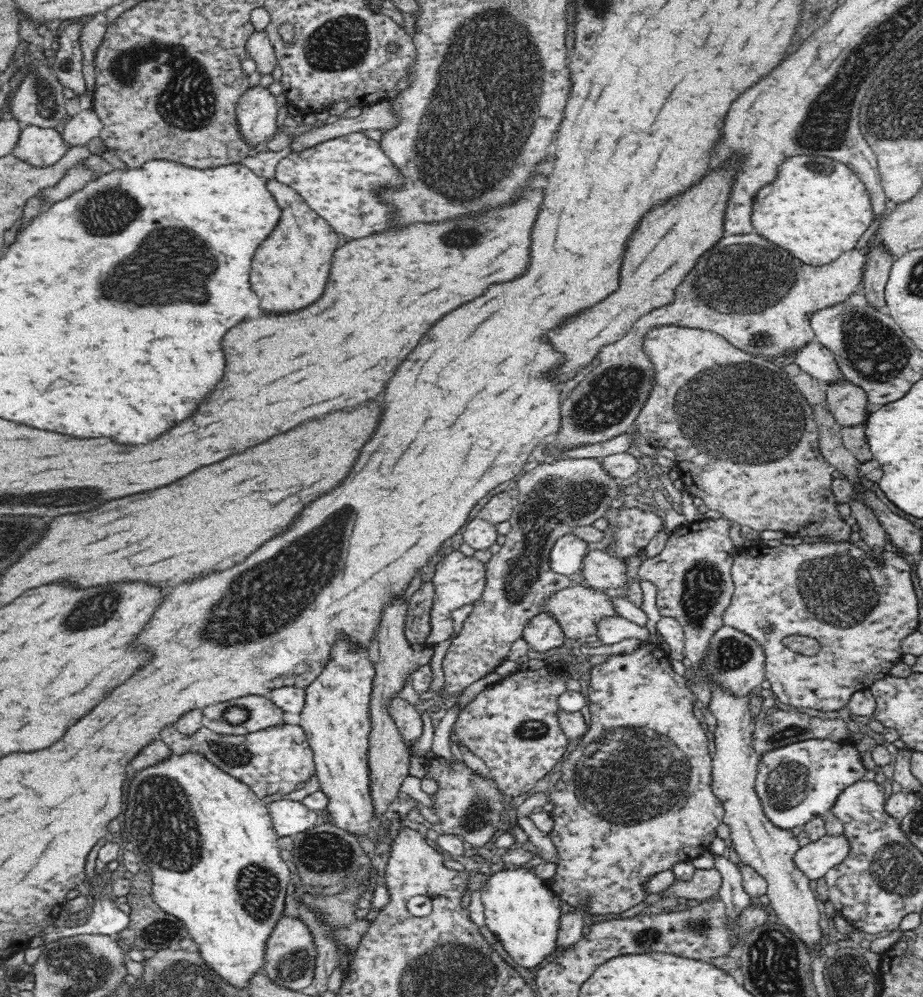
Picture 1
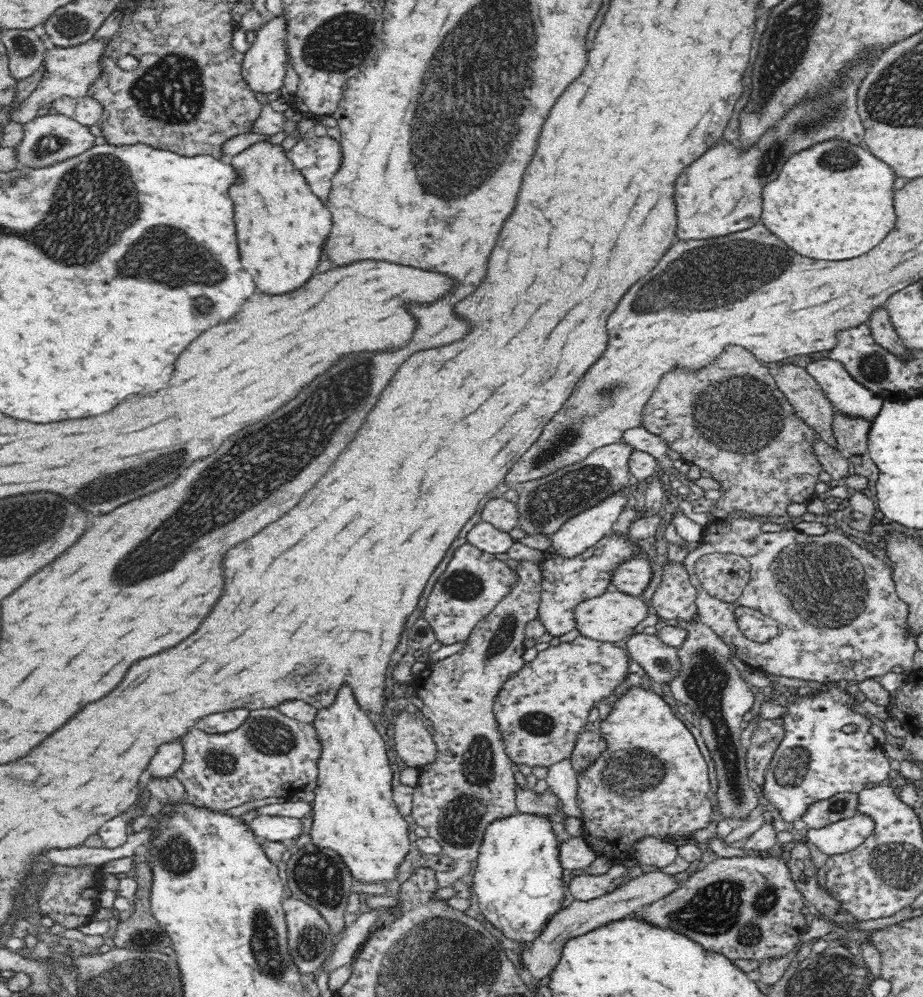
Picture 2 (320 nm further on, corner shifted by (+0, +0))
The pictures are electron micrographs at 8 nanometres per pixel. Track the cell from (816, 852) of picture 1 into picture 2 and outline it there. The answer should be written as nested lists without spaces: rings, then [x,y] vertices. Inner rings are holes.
[[[864,815],[845,818],[817,829],[805,829],[805,840],[828,857],[846,854],[860,846],[874,828],[874,821]]]

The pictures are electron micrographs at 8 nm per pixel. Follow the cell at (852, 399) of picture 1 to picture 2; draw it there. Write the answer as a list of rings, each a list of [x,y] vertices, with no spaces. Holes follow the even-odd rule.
[[[836,410],[833,416],[833,433],[838,444],[853,455],[864,454],[868,450],[867,438],[871,421]]]

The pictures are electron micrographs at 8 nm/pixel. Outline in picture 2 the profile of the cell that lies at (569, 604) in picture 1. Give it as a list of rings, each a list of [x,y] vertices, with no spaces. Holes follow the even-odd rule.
[[[613,589],[604,594],[579,602],[574,609],[575,627],[583,637],[600,642],[614,643],[634,634],[634,628],[648,616],[648,604],[636,596]]]

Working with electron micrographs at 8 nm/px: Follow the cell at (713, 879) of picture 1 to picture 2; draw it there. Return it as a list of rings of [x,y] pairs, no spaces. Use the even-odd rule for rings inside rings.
[[[646,872],[638,878],[632,879],[630,882],[620,886],[615,891],[602,896],[602,898],[590,900],[588,902],[574,901],[569,907],[557,912],[554,917],[548,922],[544,932],[534,942],[530,948],[524,947],[524,952],[520,954],[523,966],[530,970],[530,974],[536,979],[540,980],[550,974],[556,964],[562,958],[562,950],[566,946],[568,940],[584,936],[590,930],[604,927],[604,924],[616,922],[624,919],[640,911],[646,905],[652,904],[668,894],[672,894],[674,890],[682,886],[683,881],[674,876],[674,874],[666,874],[666,872]]]

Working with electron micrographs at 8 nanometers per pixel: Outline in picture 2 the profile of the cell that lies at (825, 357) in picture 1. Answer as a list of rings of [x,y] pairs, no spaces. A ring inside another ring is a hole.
[[[830,357],[822,358],[808,364],[805,369],[818,382],[835,410],[872,421],[883,405],[884,400],[856,382],[842,362]]]

